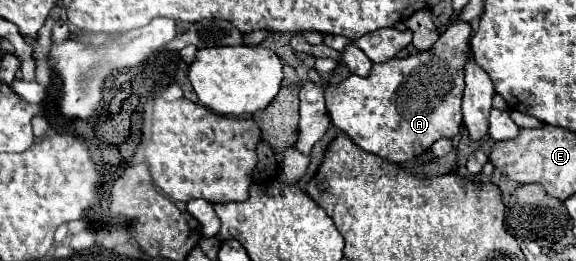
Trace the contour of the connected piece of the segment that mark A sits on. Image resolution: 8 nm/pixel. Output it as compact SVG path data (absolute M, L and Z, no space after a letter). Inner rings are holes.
M452 22L450 28L438 38L438 42L426 50L408 58L392 58L382 64L374 64L368 76L352 74L344 82L336 86L324 86L326 110L330 120L338 130L348 134L356 146L362 150L376 154L388 162L400 164L408 160L416 160L424 154L432 142L440 138L452 138L460 128L460 104L464 92L464 64L468 60L468 40L472 36L472 28L468 22Z

